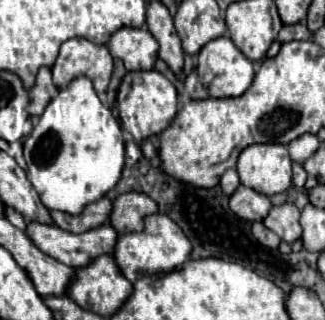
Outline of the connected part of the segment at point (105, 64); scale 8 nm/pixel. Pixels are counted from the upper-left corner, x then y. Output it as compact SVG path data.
M75 37L61 45L59 57L51 69L53 83L59 89L63 89L69 81L85 75L93 81L97 95L103 95L113 73L113 57L109 55L105 45Z

